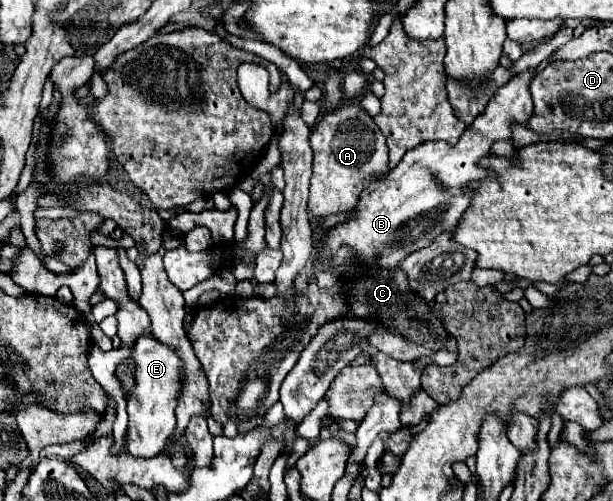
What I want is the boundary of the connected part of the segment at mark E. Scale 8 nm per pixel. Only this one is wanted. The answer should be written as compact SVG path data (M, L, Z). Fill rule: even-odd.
M152 335L140 337L130 355L134 361L134 387L128 393L128 429L126 429L126 451L132 457L150 459L164 451L170 435L176 429L176 403L182 383L184 365L180 357L168 347L154 341Z

